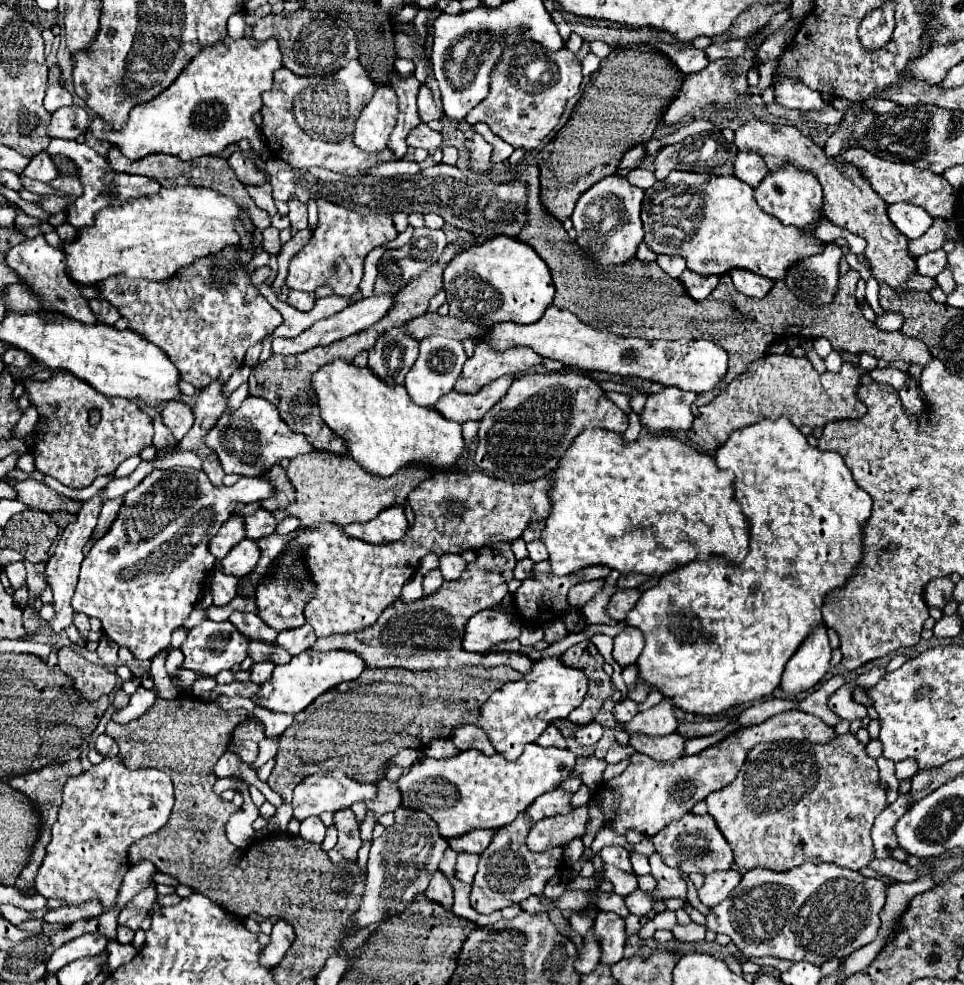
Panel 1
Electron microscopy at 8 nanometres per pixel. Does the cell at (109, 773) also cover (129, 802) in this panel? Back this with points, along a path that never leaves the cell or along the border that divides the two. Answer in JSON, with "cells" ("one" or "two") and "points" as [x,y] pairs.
{"cells":"one","points":[[116,792]]}

